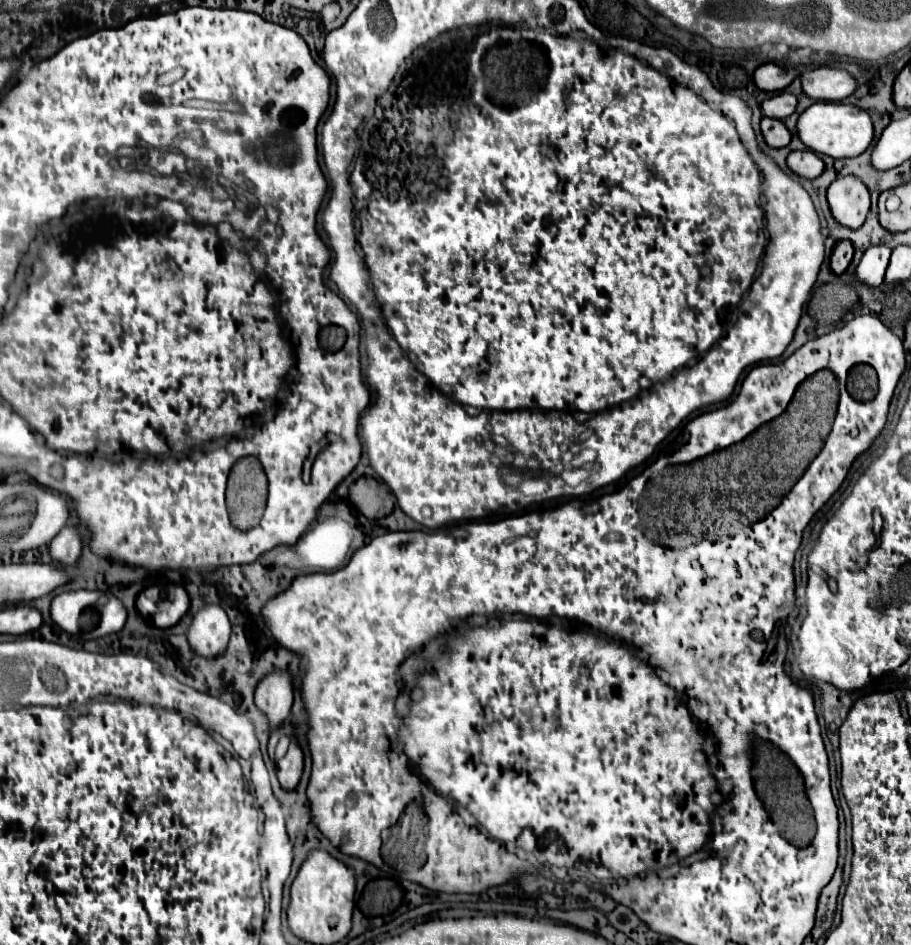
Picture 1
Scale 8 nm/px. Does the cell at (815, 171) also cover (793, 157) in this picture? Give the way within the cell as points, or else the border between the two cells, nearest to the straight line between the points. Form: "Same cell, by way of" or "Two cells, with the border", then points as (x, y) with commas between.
Same cell, by way of (810, 171)

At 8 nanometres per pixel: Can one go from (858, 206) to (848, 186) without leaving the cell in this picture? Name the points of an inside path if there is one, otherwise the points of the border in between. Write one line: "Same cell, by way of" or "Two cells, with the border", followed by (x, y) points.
Same cell, by way of (854, 194)

